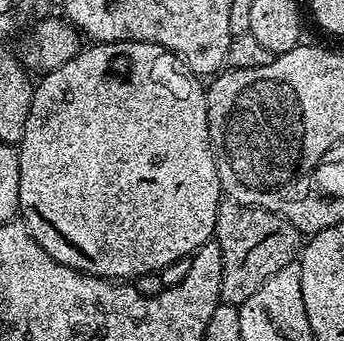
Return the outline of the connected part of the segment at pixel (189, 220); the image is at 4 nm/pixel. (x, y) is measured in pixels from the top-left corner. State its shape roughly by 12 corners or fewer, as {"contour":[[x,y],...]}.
{"contour":[[154,43],[33,89],[19,215],[132,281],[213,239],[207,91]]}

